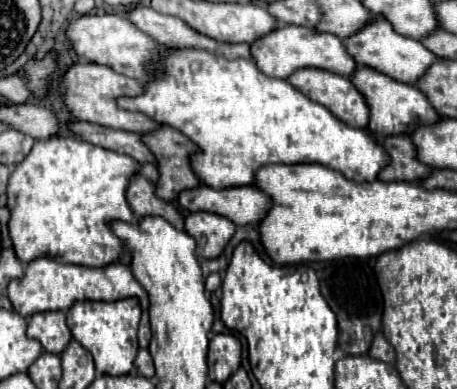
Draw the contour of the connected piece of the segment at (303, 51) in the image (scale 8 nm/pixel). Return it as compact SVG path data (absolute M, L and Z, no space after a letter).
M282 25L272 33L260 37L256 43L252 43L252 57L260 67L260 71L276 79L288 79L296 69L304 69L304 67L318 67L348 77L354 75L356 71L356 61L348 55L344 43L336 35L320 33L316 29L300 27L300 25Z

